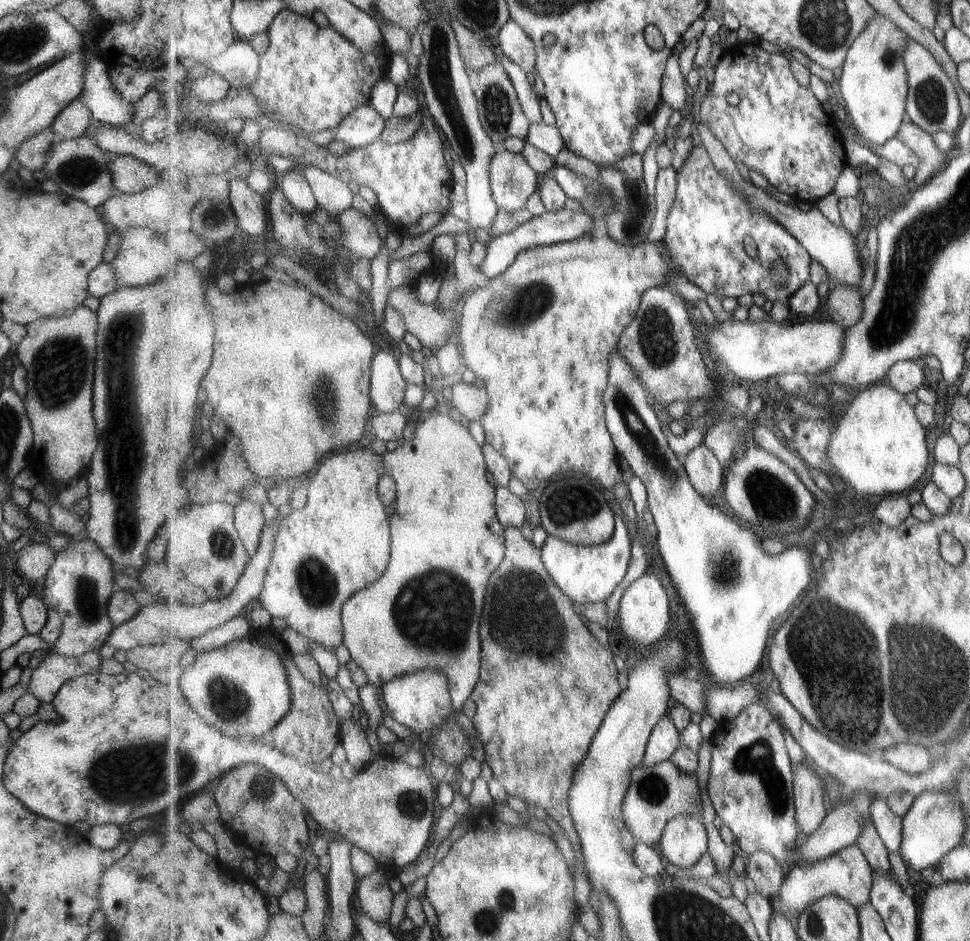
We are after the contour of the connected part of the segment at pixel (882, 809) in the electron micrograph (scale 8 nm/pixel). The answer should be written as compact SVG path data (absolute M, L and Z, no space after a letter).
M877 796L874 799L870 806L869 819L875 825L889 852L901 855L904 839L903 819L888 805L885 798Z

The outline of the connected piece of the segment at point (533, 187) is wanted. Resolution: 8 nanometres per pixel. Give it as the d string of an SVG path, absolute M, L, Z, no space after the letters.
M504 143L496 144L495 148L495 154L492 156L489 165L491 194L499 212L503 211L511 215L527 209L527 201L534 192L538 192L540 182L537 178L537 172L531 168L531 165L522 154L507 150Z

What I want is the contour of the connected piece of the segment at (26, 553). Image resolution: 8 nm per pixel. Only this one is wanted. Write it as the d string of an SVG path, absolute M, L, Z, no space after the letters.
M28 542L16 553L17 568L27 580L43 579L53 564L55 552L47 543Z

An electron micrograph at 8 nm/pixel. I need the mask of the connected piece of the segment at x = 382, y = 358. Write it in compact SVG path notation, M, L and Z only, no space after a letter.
M376 351L372 362L370 397L374 412L394 413L401 408L408 382L402 375L399 360L389 352Z

